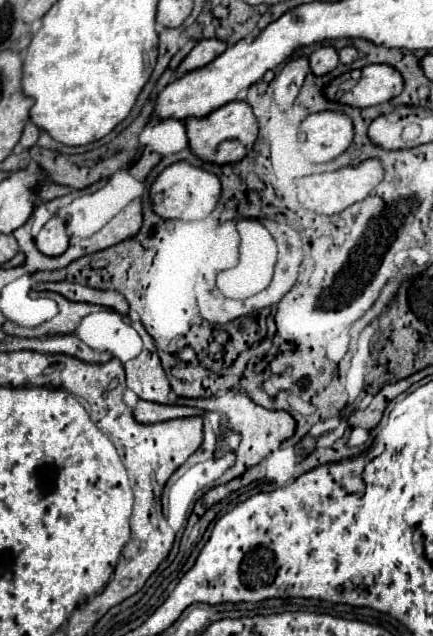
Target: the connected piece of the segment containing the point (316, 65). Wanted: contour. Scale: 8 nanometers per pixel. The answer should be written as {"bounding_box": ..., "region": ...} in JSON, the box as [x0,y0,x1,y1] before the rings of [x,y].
{"bounding_box":[310,46,338,76],"region":[[[320,46],[310,54],[310,70],[318,76],[328,74],[338,64],[338,50],[334,46]]]}

